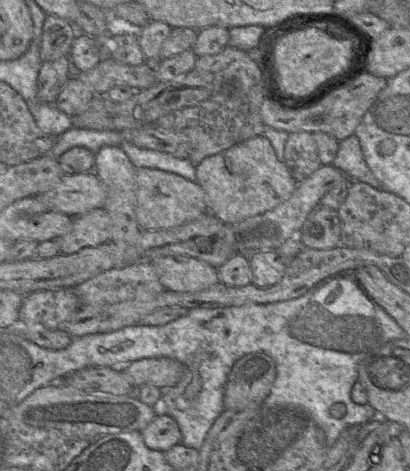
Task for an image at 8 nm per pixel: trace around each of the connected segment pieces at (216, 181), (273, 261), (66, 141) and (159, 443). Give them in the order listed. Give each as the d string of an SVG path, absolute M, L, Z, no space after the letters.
M264 135L252 137L246 141L243 141L241 143L238 143L232 146L231 148L223 152L220 152L218 154L215 154L215 155L212 155L212 156L209 156L203 159L196 166L196 182L202 187L202 189L204 190L206 194L209 212L212 213L214 216L216 216L219 220L221 220L225 224L234 224L248 217L262 214L266 211L274 209L279 204L281 204L282 202L290 198L290 196L293 194L296 188L296 185L297 185L296 180L291 175L286 164L278 160L270 141Z
M261 250L249 256L251 284L269 287L278 283L285 272L286 261L276 251Z
M71 127L57 137L53 147L47 154L59 158L63 153L74 147L84 147L96 153L103 146L120 146L123 133L118 131L101 131Z
M159 413L142 431L145 445L153 450L166 452L181 442L181 432L174 418Z

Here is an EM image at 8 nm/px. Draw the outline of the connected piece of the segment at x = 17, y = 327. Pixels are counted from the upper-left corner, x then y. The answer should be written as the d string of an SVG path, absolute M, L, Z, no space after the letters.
M19 319L6 330L16 333L42 348L52 350L66 348L72 339L67 332L61 329L46 329L39 324L26 325Z

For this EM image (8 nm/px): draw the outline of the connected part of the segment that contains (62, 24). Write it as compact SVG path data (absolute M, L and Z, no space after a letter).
M47 15L40 43L41 62L69 56L77 31L72 23L54 15Z

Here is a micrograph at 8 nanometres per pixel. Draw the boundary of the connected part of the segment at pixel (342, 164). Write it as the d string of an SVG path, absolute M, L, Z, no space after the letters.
M354 134L339 141L339 150L332 165L342 171L352 182L364 182L376 189L381 189L380 183L364 159L359 139Z

